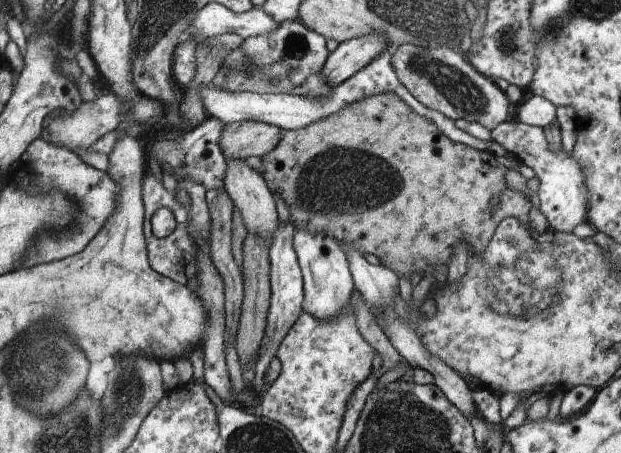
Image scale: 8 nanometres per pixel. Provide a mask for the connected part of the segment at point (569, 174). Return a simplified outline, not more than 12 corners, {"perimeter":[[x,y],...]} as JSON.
{"perimeter":[[504,121],[491,137],[538,176],[551,230],[587,222],[579,162],[542,128]]}

